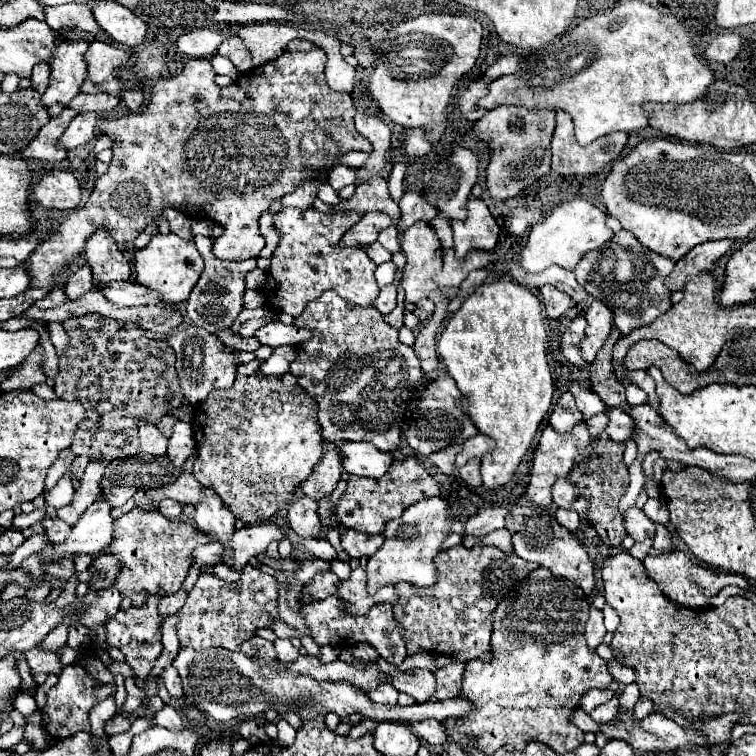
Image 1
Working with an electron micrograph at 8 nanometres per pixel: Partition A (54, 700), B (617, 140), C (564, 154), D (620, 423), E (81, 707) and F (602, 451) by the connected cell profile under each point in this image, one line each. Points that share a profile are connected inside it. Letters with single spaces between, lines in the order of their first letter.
A E
B C
D
F

